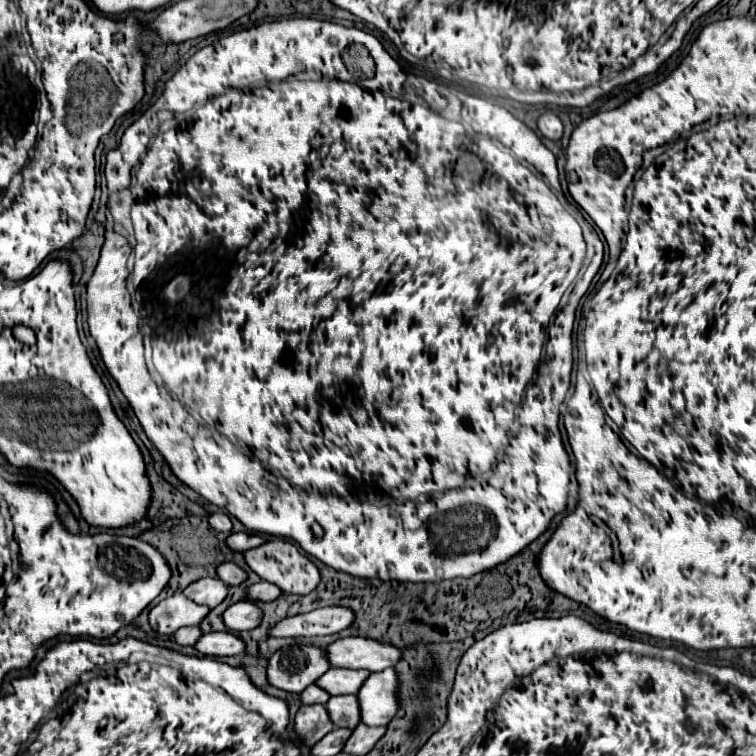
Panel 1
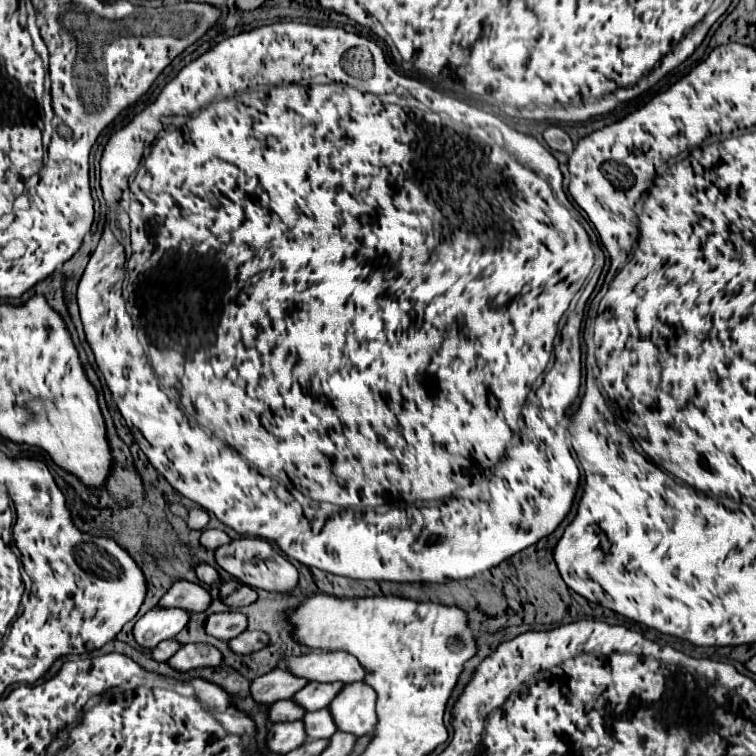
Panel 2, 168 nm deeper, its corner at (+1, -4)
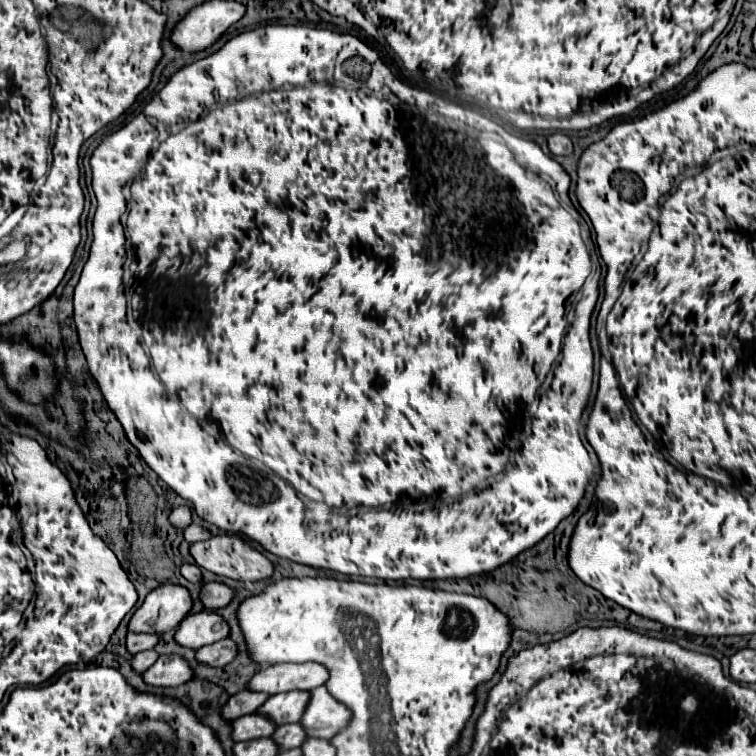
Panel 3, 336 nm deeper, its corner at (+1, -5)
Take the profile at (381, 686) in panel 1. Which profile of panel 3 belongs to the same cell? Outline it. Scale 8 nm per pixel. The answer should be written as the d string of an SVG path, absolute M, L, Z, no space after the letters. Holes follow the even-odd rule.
M319 686L311 690L309 706L301 718L301 724L305 726L309 738L333 738L337 730L343 730L349 726L349 714L347 706L337 702L325 686Z

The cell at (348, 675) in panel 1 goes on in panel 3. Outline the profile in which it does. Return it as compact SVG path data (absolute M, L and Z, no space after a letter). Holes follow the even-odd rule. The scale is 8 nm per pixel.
M293 690L285 694L271 696L257 712L263 716L269 716L275 724L289 724L289 722L299 722L301 714L305 714L305 706L309 700L307 690Z

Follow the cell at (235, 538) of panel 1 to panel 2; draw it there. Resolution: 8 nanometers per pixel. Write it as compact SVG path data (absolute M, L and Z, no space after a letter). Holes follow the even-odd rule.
M203 529L201 537L199 537L199 543L209 551L213 551L217 545L223 545L229 541L231 541L229 535L225 531L219 531L219 529Z

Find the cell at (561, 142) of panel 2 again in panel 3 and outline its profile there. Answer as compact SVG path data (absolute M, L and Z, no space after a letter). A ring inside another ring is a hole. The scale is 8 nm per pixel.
M555 132L555 134L551 134L549 138L547 138L547 144L549 144L549 150L551 150L551 154L571 154L573 152L573 142L569 140L569 136L567 134L563 134L563 132Z

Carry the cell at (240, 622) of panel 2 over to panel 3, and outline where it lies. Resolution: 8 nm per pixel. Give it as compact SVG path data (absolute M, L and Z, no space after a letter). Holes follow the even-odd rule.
M205 610L183 618L183 622L177 626L175 640L187 648L201 648L227 636L229 636L229 624L219 614Z

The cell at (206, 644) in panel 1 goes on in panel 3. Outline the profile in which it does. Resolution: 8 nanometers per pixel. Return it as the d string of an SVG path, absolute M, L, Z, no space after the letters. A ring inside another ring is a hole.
M165 654L143 674L145 682L151 686L179 686L195 676L195 670L183 656Z

